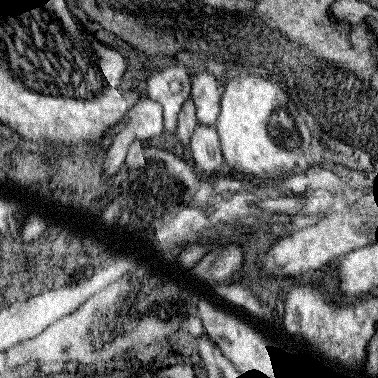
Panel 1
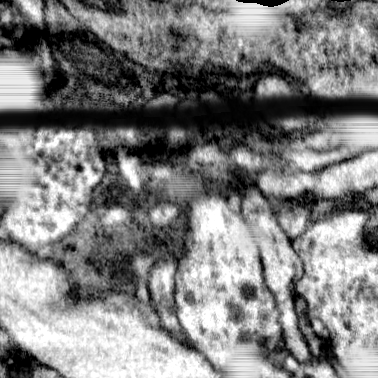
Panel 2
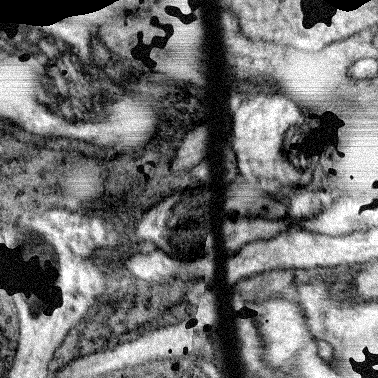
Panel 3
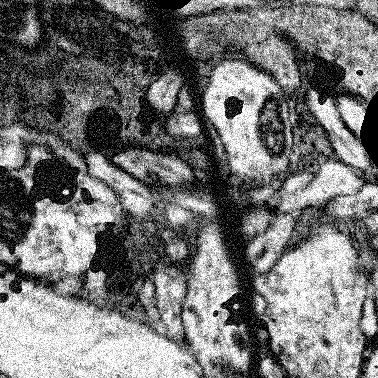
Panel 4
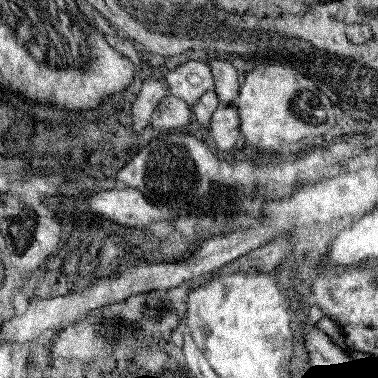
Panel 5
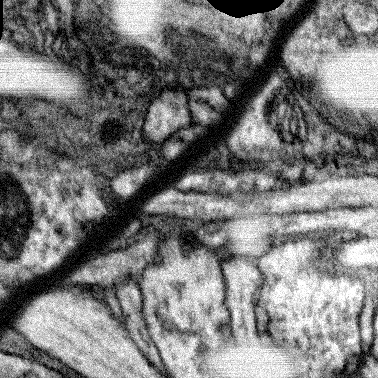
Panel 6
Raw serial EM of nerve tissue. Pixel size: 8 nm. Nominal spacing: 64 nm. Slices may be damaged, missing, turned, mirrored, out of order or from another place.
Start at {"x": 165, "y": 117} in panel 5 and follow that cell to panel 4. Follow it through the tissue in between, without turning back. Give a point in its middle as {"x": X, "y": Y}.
{"x": 181, "y": 125}

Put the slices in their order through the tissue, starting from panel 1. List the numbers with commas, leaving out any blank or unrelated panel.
1, 5, 3, 6, 2, 4

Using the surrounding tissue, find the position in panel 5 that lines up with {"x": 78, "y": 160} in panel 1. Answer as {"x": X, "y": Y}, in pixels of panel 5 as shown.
{"x": 96, "y": 137}

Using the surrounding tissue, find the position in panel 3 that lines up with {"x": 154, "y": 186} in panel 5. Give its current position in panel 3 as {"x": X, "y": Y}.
{"x": 175, "y": 247}

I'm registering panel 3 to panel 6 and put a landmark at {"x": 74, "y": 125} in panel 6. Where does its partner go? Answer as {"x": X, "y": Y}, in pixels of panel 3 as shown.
{"x": 98, "y": 158}

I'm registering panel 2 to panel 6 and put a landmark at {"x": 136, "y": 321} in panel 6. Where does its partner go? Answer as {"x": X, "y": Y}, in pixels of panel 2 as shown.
{"x": 171, "y": 317}

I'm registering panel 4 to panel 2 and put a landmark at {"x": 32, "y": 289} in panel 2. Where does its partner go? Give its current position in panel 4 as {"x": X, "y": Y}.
{"x": 33, "y": 324}

